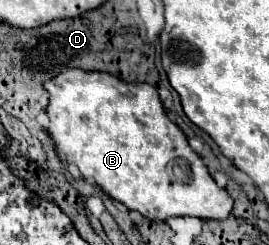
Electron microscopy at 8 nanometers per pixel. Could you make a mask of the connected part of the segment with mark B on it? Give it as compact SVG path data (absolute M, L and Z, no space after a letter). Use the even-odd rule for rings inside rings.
M68 69L54 79L44 83L46 91L50 93L48 103L48 117L50 117L50 135L56 147L66 155L68 163L78 165L82 177L110 197L124 204L129 210L140 211L144 217L152 221L164 221L168 217L192 215L200 219L226 219L232 213L234 199L228 195L226 189L220 189L216 181L210 177L204 161L200 155L192 151L188 145L186 135L172 123L160 103L158 91L148 83L126 83L110 73L104 71L80 71ZM174 159L186 159L192 171L192 181L186 185L172 183L166 167Z

